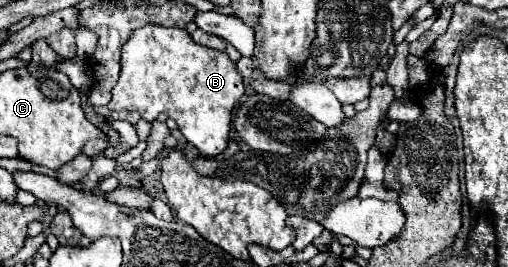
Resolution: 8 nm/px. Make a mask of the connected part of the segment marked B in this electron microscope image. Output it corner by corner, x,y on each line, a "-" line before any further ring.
147,24
143,28
137,28
121,48
121,76
113,88
113,98
107,106
109,110
135,108
141,114
141,118
145,118
147,122
153,122
161,114
169,116
177,122
187,142
199,148
205,156
213,156
213,154
221,154
227,148
227,138
231,132
231,112
235,102
243,94
245,94
243,78
225,52
199,46
197,42
193,42
187,30

